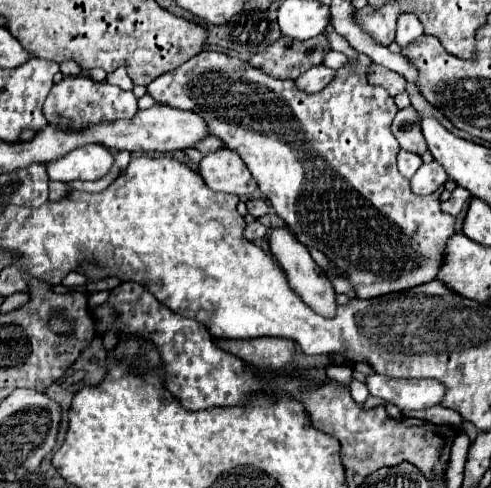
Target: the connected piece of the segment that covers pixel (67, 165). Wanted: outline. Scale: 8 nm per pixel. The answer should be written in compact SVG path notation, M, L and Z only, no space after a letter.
M98 143L82 145L72 149L70 153L48 163L48 177L54 181L70 183L70 181L96 181L102 179L112 167L112 153Z

